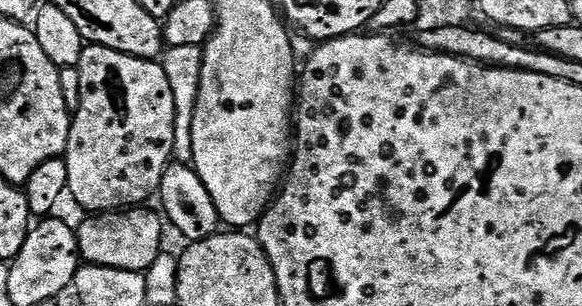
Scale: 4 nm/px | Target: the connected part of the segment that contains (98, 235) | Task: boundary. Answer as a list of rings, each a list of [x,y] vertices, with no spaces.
[[[135,206],[131,209],[95,213],[85,217],[86,220],[76,228],[79,257],[88,264],[145,272],[164,248],[163,217],[156,210],[155,213],[149,208]]]

